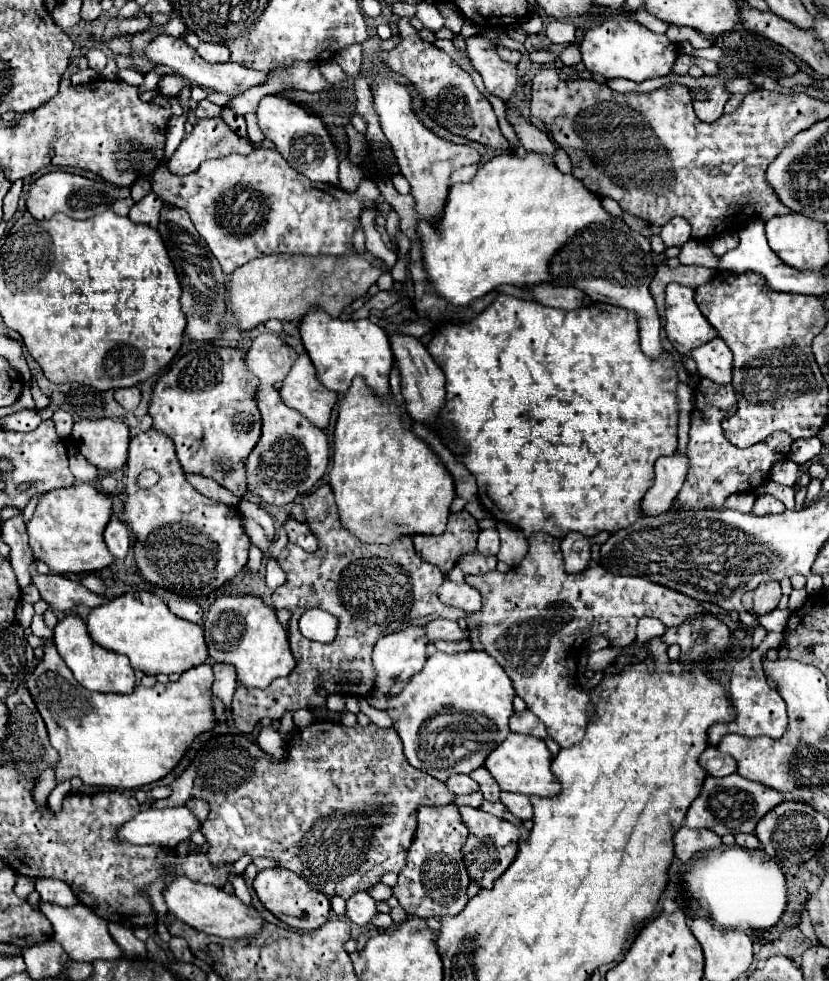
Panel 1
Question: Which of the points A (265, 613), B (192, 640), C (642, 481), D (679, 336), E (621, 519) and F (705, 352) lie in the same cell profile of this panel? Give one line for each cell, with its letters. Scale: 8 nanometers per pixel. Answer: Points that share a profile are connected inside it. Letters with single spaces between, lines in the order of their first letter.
A
B
C E
D
F

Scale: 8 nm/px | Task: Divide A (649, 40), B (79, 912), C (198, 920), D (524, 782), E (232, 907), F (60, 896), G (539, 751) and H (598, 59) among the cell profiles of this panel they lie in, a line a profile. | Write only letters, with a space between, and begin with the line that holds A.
A H
B
C E
D G
F

